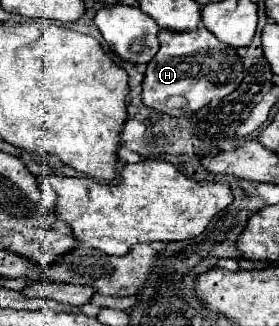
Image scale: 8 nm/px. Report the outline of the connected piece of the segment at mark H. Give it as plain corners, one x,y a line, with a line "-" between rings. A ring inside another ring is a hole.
199,26
193,32
169,32
161,30
159,52
147,64
143,80
143,104
169,114
169,116
189,116
215,98
225,98
243,80
243,64
235,48
219,42
209,30

